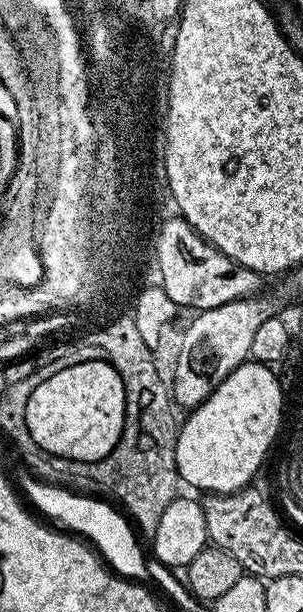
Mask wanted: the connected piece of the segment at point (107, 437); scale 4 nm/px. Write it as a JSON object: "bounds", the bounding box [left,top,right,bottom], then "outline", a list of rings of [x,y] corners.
{"bounds":[26,359,126,461],"outline":[[[99,359],[97,361],[90,361],[84,363],[77,363],[76,366],[70,366],[64,368],[64,370],[57,372],[56,375],[52,375],[50,379],[43,379],[40,383],[40,387],[36,388],[36,391],[32,392],[31,399],[29,399],[26,405],[26,425],[27,431],[30,435],[30,439],[33,444],[39,449],[42,448],[43,454],[50,454],[54,457],[66,457],[68,460],[76,461],[96,461],[104,459],[110,452],[116,447],[116,443],[120,439],[122,434],[122,428],[126,422],[126,388],[122,382],[122,376],[114,370],[114,366],[105,359]]]}

